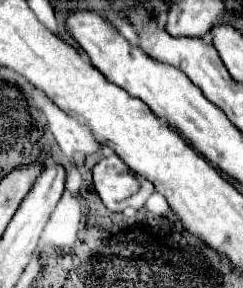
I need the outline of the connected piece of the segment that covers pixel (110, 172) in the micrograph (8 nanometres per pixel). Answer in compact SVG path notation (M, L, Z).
M110 155L100 159L94 167L94 189L100 195L102 203L110 211L122 213L126 207L140 209L148 195L154 191L152 185L144 185L136 179L124 161L118 155Z

